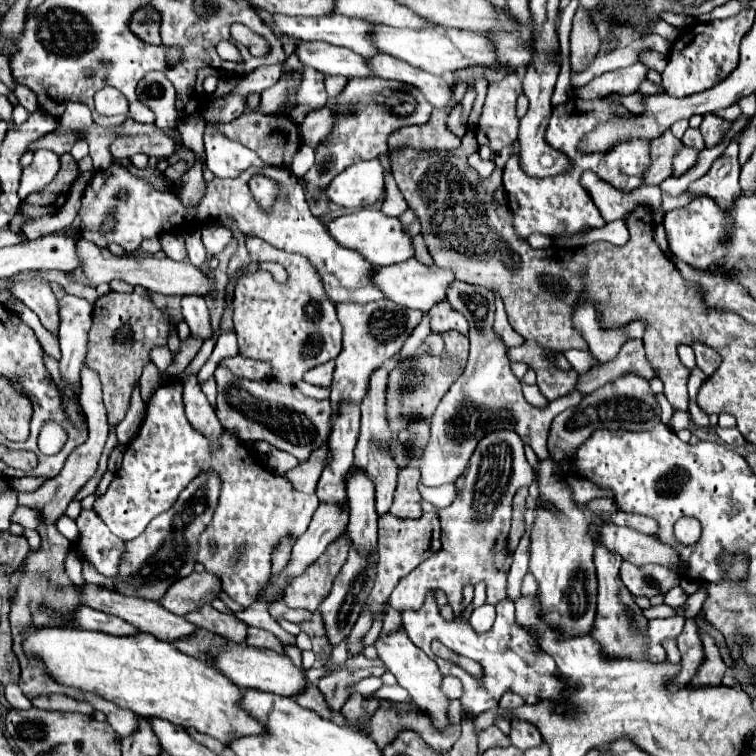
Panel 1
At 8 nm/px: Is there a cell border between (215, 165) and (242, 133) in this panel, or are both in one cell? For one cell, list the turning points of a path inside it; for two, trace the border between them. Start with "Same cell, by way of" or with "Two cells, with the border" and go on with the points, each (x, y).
Two cells, with the border (213, 125), (216, 130), (223, 132), (231, 141), (240, 143), (248, 150), (254, 151), (264, 162), (270, 163), (272, 166)

